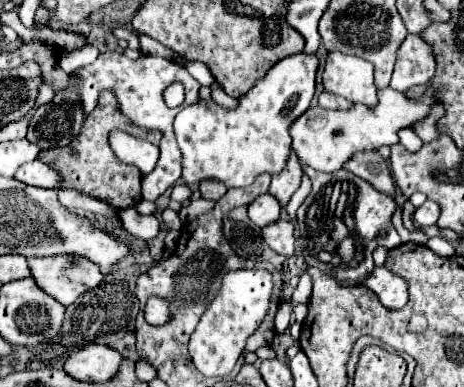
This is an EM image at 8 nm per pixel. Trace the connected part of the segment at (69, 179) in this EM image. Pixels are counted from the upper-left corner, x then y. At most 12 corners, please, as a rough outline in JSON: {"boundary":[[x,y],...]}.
{"boundary":[[101,91],[59,161],[63,189],[119,209],[141,201],[141,171],[109,147],[111,129],[143,131]]}

